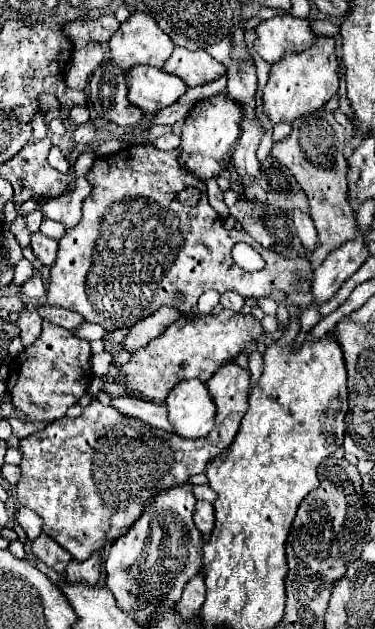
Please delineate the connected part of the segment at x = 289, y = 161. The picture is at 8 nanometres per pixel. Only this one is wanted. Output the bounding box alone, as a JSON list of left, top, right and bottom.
[272,109,356,267]

